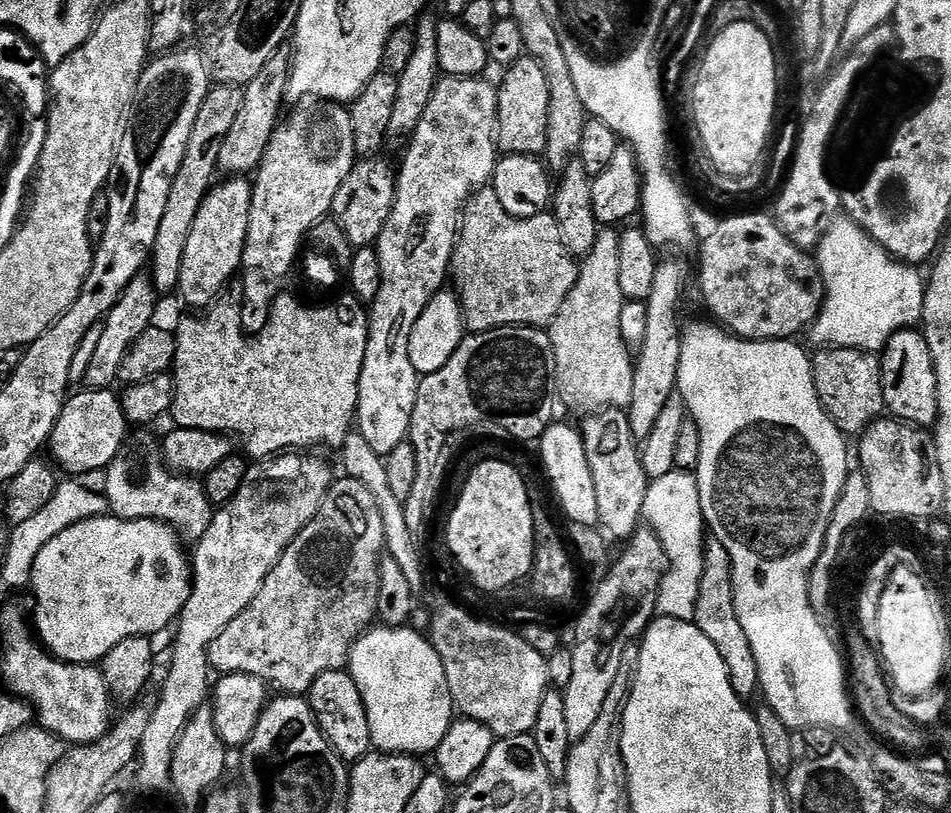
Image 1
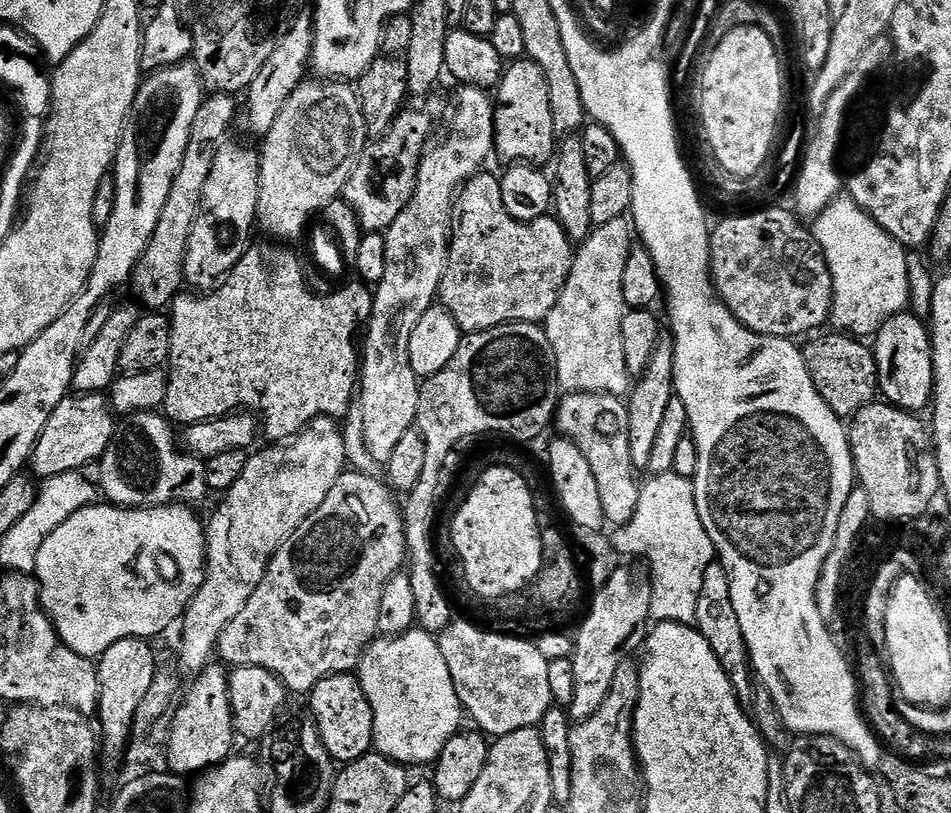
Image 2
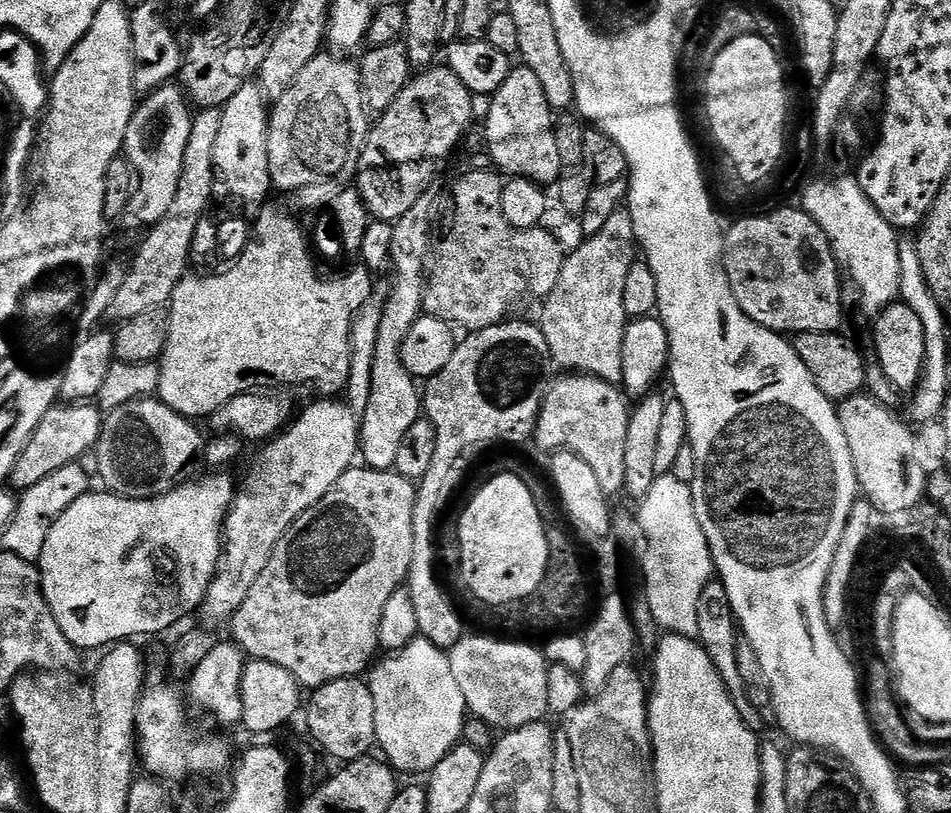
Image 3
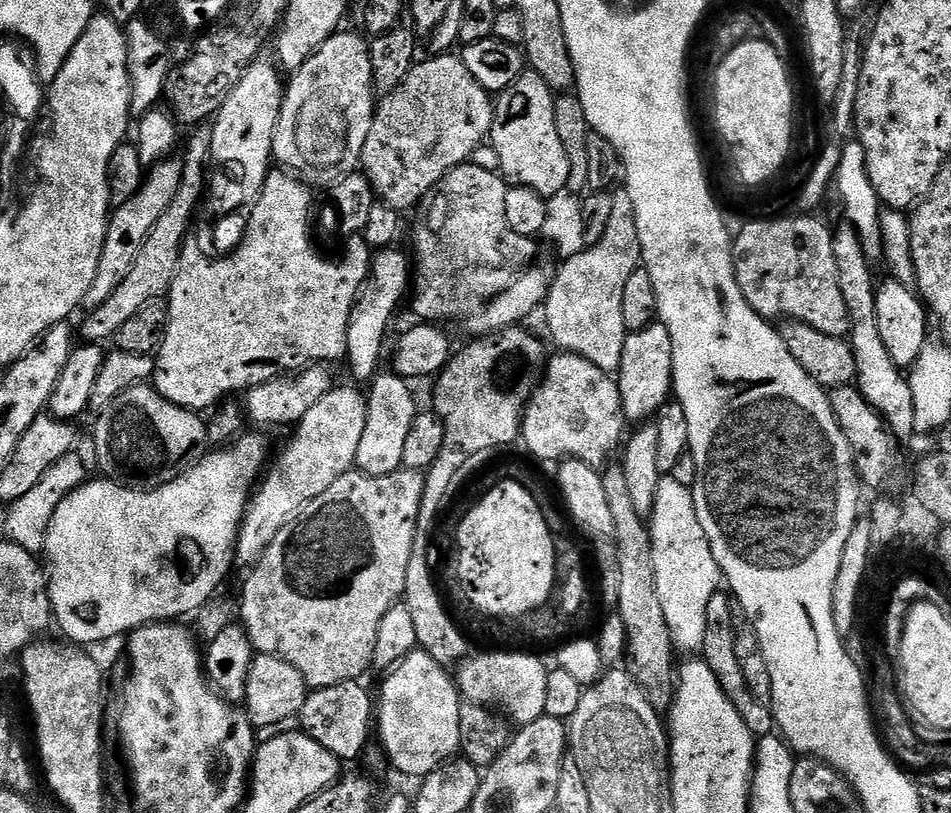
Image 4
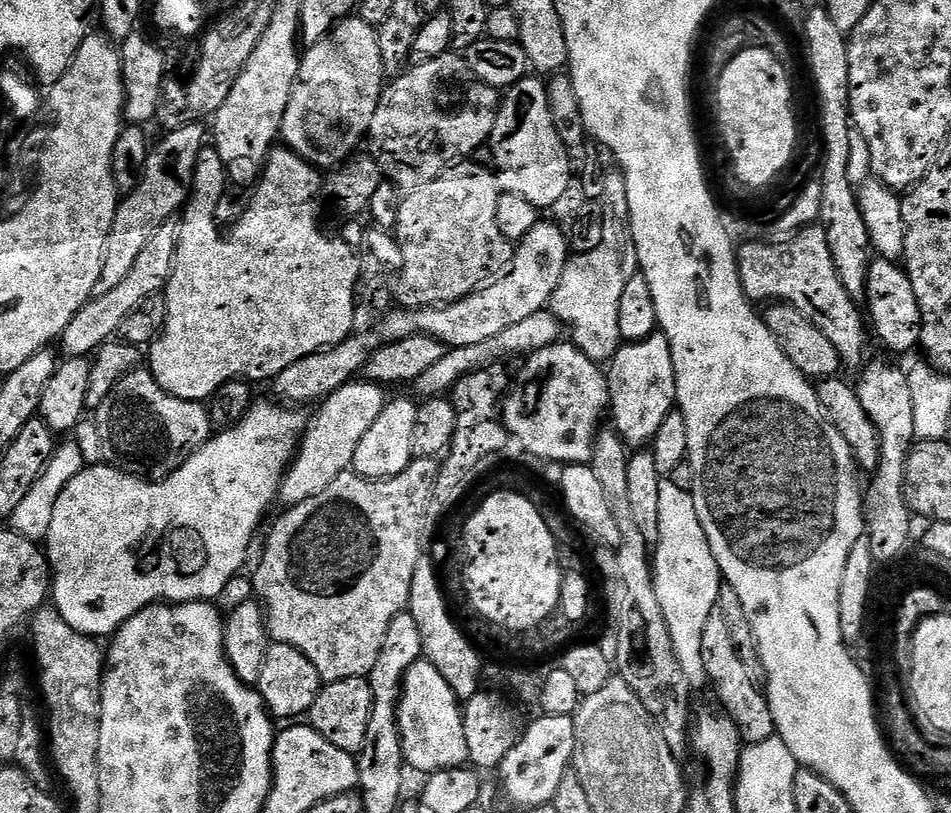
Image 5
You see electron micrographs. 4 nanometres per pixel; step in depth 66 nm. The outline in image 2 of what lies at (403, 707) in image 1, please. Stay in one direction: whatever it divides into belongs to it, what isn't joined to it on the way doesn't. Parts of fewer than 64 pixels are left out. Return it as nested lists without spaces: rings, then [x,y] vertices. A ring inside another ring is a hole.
[[[417,626],[412,631],[402,634],[401,636],[389,636],[387,638],[377,638],[372,641],[364,650],[364,655],[360,657],[360,667],[358,669],[360,677],[360,685],[362,690],[368,696],[368,701],[374,712],[374,738],[372,743],[375,751],[381,756],[395,760],[398,764],[405,766],[413,766],[412,764],[428,764],[431,765],[442,754],[442,746],[446,746],[446,742],[450,742],[450,738],[458,731],[461,731],[462,724],[460,719],[464,720],[466,713],[461,707],[458,694],[455,693],[454,682],[451,680],[450,668],[446,664],[446,660],[442,656],[440,649],[440,641],[433,633],[425,632],[423,628]]]

